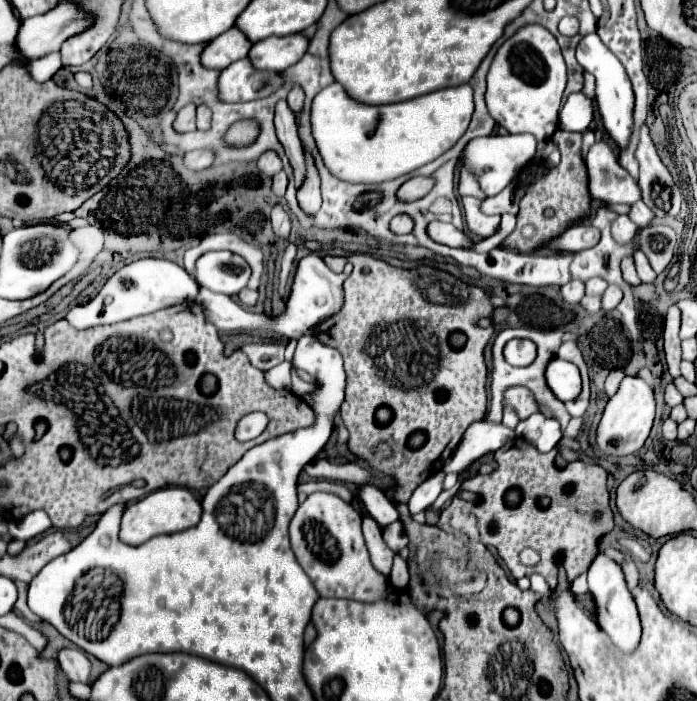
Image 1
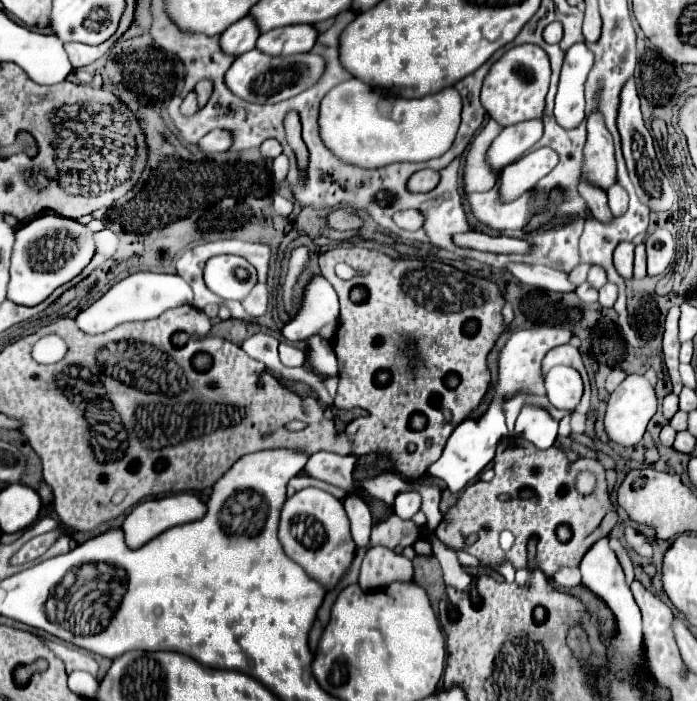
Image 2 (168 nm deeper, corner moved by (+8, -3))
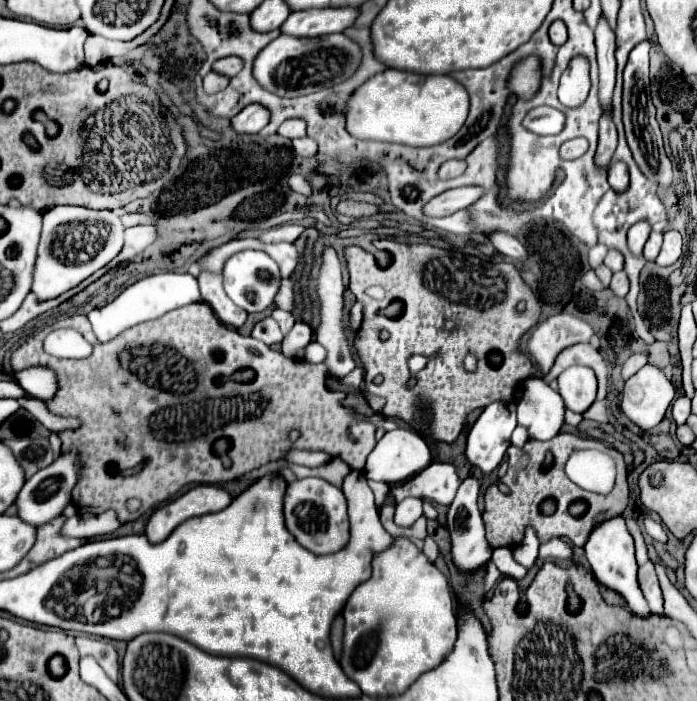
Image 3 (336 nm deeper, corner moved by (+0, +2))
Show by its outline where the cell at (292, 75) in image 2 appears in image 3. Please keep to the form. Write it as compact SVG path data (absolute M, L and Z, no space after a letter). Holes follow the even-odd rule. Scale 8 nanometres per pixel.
M332 33L332 35L312 37L312 39L280 35L272 43L268 43L256 57L254 77L264 89L280 97L300 97L300 95L310 95L320 89L326 89L326 79L328 79L328 87L346 81L348 77L352 77L352 73L356 73L360 61L362 61L360 45L350 37L346 37L344 33Z

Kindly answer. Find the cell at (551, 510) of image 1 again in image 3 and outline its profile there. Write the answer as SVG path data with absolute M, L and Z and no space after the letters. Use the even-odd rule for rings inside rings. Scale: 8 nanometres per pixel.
M558 433L550 441L528 441L522 449L510 447L508 449L508 473L502 477L502 483L510 489L508 493L502 493L496 485L488 487L484 499L486 499L486 511L484 511L484 523L486 523L486 539L490 547L514 547L518 541L522 541L524 535L524 525L532 525L538 533L538 539L544 543L552 537L568 537L576 547L582 547L592 531L600 521L606 521L610 517L622 515L626 505L628 505L628 483L626 483L626 463L622 459L622 453L616 449L604 445L598 439L582 439L574 433ZM574 449L598 449L604 453L610 453L616 459L616 485L612 493L608 495L596 495L588 493L576 483L572 483L566 473L564 473L564 463L568 455ZM520 451L530 453L530 465L526 465L522 471L518 471L518 461L520 461ZM574 501L582 501L586 505L586 511L580 513L578 517L568 513L568 507Z

